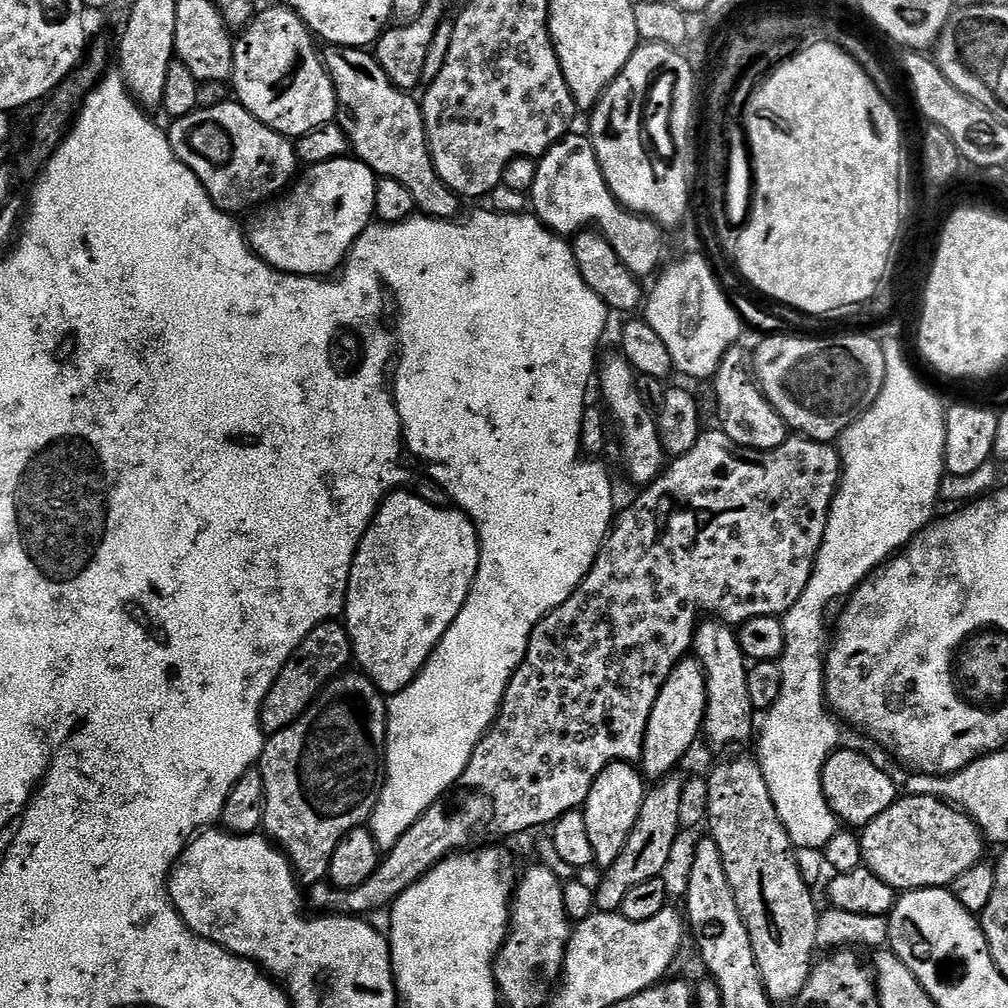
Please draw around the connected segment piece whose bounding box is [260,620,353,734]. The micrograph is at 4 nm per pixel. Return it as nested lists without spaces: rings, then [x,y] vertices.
[[[327,620],[325,624],[310,630],[302,646],[298,646],[286,662],[282,674],[278,674],[274,686],[270,686],[270,694],[266,694],[260,707],[260,728],[265,734],[286,730],[286,726],[293,724],[316,701],[326,685],[349,667],[352,659],[352,643],[343,623]]]

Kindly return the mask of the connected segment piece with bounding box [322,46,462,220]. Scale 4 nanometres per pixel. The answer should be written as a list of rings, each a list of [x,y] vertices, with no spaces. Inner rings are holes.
[[[328,46],[323,49],[322,59],[334,82],[338,123],[348,136],[355,159],[374,169],[377,177],[402,182],[414,194],[416,207],[423,215],[433,220],[453,219],[462,200],[448,189],[432,165],[424,114],[417,97],[415,100],[415,95],[394,86],[371,51]]]

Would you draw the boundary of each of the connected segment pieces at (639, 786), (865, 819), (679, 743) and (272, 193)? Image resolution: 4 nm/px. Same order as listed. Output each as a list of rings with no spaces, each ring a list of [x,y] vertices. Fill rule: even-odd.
[[[624,761],[612,763],[595,779],[582,811],[586,818],[586,832],[595,852],[594,862],[598,866],[610,867],[625,848],[638,814],[641,813],[645,791],[646,782],[641,771]]]
[[[854,750],[833,751],[823,766],[823,794],[833,813],[847,827],[863,828],[898,798],[891,776]]]
[[[695,658],[680,660],[674,666],[670,678],[666,678],[658,694],[658,702],[654,702],[654,710],[650,710],[642,757],[642,772],[645,777],[652,776],[653,781],[663,780],[679,769],[676,767],[683,762],[684,755],[695,746],[696,739],[701,739],[707,705],[706,678],[700,661]]]
[[[239,102],[212,104],[209,108],[197,107],[190,115],[177,116],[167,129],[168,141],[174,154],[202,182],[210,198],[223,212],[241,214],[247,208],[255,209],[273,198],[279,197],[293,183],[298,172],[296,145],[287,136],[274,131],[258,118],[251,116]]]

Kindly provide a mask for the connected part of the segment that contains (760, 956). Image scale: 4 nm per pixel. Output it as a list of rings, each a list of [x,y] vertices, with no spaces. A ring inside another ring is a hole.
[[[740,756],[713,770],[708,780],[708,828],[722,854],[726,878],[749,931],[765,992],[773,1005],[787,1005],[803,990],[812,973],[820,912],[800,873],[792,839],[778,818],[778,810],[774,810],[766,778],[753,757]]]

